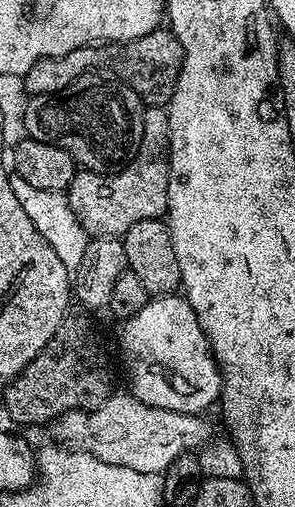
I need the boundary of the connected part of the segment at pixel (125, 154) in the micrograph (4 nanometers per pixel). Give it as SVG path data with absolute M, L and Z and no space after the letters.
M94 72L85 78L77 78L60 92L36 94L25 100L26 111L22 114L22 122L26 125L25 133L44 144L64 148L64 152L71 154L79 167L87 170L95 170L101 174L112 174L115 170L122 170L134 159L142 143L144 103L136 96L136 92L132 92L132 88L128 88L113 76L103 76Z

